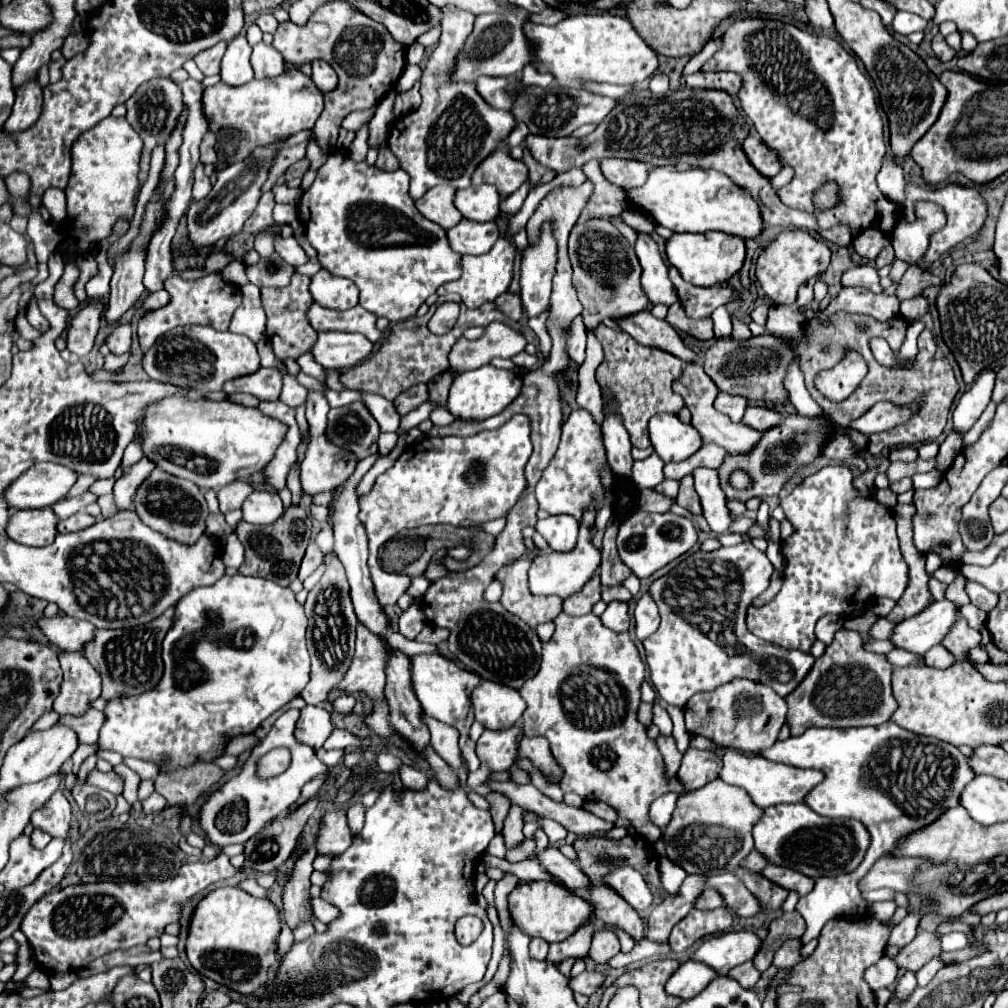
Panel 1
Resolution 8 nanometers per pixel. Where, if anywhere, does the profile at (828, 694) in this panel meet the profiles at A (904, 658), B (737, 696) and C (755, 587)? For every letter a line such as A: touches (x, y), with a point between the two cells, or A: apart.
A: touches (888, 660)
B: touches (787, 710)
C: touches (802, 680)

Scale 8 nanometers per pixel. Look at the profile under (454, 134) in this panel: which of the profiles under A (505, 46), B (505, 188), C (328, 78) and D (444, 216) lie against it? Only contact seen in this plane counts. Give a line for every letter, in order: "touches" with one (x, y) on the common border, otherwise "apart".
A: touches (460, 52)
B: touches (480, 162)
C: apart
D: touches (437, 185)

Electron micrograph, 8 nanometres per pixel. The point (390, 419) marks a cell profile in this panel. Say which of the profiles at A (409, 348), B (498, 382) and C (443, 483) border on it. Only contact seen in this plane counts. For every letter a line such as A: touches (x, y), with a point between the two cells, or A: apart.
A: touches (377, 395)
B: apart
C: apart

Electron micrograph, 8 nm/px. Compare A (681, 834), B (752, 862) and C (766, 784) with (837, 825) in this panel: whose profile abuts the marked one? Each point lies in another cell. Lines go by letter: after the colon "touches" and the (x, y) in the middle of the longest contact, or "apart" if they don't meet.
A: touches (751, 829)
B: touches (761, 855)
C: touches (782, 803)

